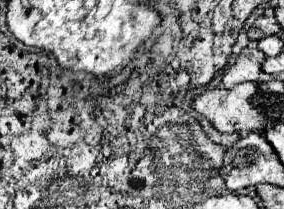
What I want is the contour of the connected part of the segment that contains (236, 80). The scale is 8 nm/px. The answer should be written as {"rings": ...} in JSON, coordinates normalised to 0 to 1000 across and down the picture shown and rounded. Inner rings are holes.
{"rings":[[[856,230],[827,306],[806,335],[792,335],[785,411],[820,421],[827,402],[849,402],[849,392],[905,392],[926,287],[933,287],[933,258],[905,249],[905,230]]]}

